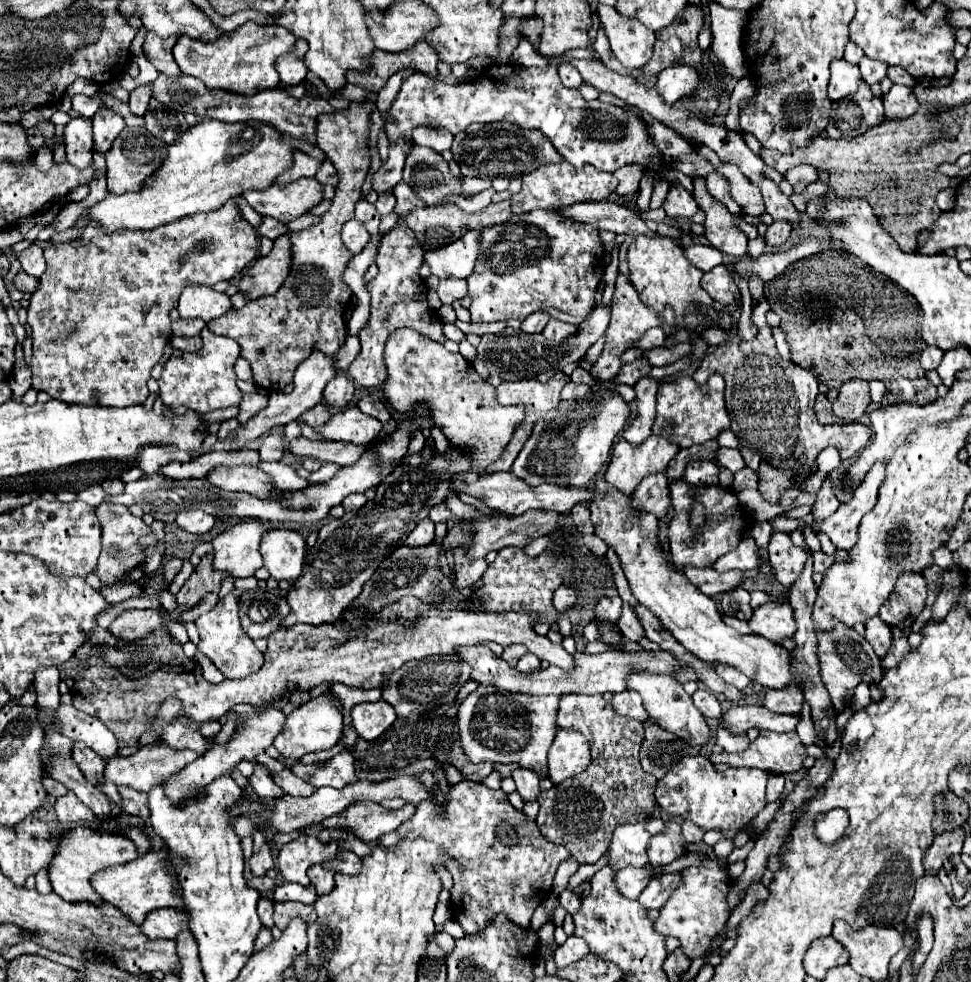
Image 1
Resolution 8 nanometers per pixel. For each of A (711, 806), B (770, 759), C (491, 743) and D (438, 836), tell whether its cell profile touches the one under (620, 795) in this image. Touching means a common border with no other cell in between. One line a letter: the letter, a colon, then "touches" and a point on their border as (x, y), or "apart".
A: touches (654, 793)
B: apart
C: touches (557, 713)
D: touches (544, 835)

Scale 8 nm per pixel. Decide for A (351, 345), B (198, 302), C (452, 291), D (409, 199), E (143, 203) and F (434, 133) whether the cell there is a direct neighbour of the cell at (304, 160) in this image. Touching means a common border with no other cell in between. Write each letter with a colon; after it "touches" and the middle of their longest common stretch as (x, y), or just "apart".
A: apart
B: apart
C: apart
D: apart
E: touches (288, 168)
F: apart

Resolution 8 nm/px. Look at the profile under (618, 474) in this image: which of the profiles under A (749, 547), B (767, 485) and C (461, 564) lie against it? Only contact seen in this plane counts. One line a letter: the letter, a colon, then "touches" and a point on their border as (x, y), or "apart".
A: apart
B: apart
C: apart

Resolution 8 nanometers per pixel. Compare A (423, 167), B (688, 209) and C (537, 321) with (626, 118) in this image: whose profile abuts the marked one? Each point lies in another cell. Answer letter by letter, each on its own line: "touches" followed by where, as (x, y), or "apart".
A: touches (405, 161)
B: apart
C: apart

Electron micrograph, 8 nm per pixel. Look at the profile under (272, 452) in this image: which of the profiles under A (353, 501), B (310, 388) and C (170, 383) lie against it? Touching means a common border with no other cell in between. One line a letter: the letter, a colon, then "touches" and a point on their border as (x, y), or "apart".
A: apart
B: touches (269, 430)
C: apart

